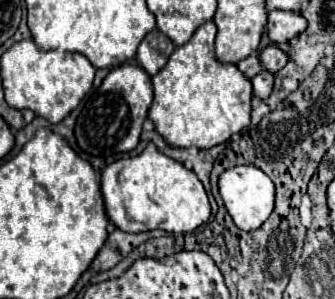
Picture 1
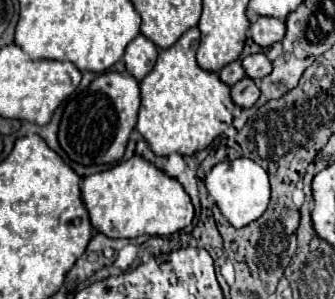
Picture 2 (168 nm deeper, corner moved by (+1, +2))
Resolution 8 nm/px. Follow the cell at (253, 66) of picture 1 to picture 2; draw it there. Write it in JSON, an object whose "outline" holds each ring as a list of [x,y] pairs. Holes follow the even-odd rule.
{"outline":[[[235,60],[235,62],[227,64],[227,66],[219,72],[219,76],[221,76],[221,80],[223,80],[225,84],[229,84],[229,86],[237,84],[239,80],[243,80],[243,78],[245,78],[245,70],[243,70],[243,66],[241,66],[241,60]]]}

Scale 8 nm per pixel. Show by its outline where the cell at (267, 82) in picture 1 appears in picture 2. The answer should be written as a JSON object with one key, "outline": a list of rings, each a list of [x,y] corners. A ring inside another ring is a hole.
{"outline":[[[243,78],[233,86],[233,102],[241,108],[253,106],[261,96],[261,90],[257,88],[253,78]]]}

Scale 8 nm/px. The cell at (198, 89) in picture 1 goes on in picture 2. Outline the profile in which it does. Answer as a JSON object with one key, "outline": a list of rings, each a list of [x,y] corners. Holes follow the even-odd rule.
{"outline":[[[195,26],[187,30],[177,44],[161,50],[155,68],[139,84],[141,108],[137,130],[159,156],[169,156],[173,152],[191,156],[207,148],[233,124],[237,106],[231,98],[231,86],[227,86],[217,72],[207,72],[197,64],[199,36],[201,32]]]}

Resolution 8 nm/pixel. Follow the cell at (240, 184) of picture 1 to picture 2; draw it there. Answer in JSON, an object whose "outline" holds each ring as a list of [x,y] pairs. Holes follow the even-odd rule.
{"outline":[[[247,158],[217,164],[207,174],[205,186],[207,186],[207,192],[215,198],[223,216],[235,228],[243,228],[243,226],[255,222],[259,216],[263,216],[263,212],[269,206],[269,178],[267,178],[267,172],[259,164],[255,164],[253,160],[247,160]]]}

